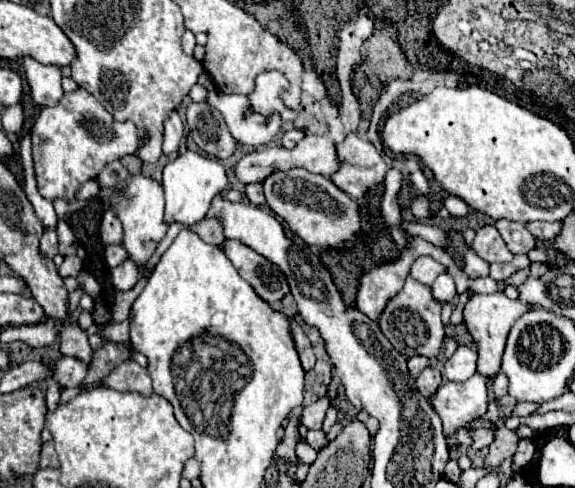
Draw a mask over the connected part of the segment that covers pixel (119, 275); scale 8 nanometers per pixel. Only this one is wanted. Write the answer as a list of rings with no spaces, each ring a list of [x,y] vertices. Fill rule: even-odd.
[[[126,259],[116,269],[112,269],[112,285],[118,291],[134,289],[138,279],[140,279],[140,267],[132,259]]]

